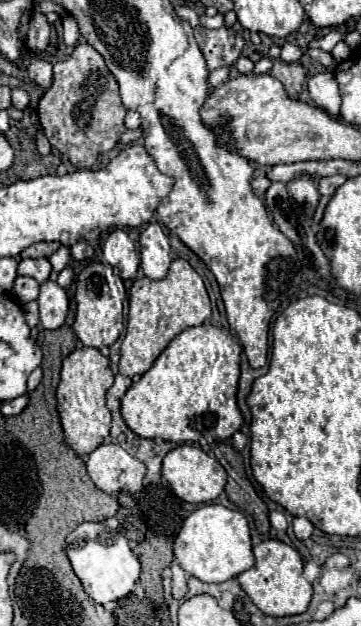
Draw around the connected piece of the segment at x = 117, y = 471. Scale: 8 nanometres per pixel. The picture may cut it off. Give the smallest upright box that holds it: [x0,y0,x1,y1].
[86,444,146,496]

